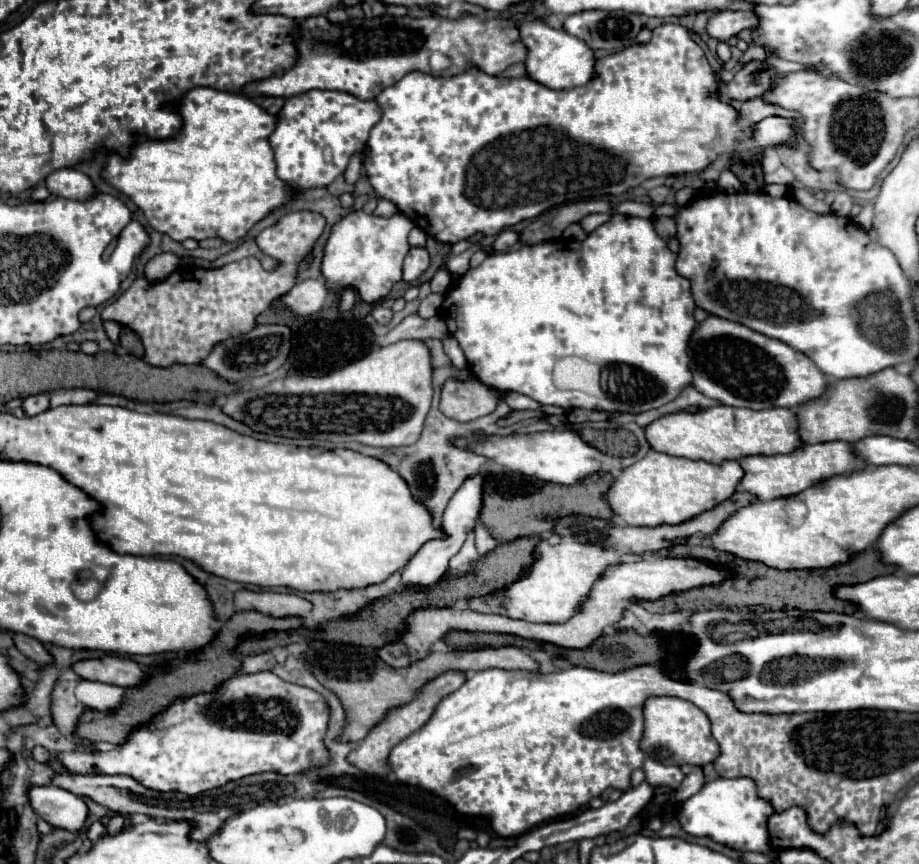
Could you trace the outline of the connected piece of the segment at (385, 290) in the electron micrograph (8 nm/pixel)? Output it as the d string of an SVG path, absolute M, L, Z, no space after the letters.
M350 211L340 223L334 225L324 249L322 273L326 285L330 289L350 285L366 303L376 303L378 299L386 297L394 283L402 279L402 263L410 251L408 233L412 227L412 221L400 213L384 219L366 215L364 211Z

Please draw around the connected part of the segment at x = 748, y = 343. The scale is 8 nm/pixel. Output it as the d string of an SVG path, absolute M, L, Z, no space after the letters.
M712 315L694 329L688 345L688 357L692 387L702 395L730 407L794 409L820 397L826 389L826 375L804 353L778 339L756 333L742 323Z

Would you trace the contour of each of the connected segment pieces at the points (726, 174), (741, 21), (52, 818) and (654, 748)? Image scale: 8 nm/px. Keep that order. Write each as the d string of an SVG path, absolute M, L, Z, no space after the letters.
M724 169L722 175L720 175L720 179L718 179L718 189L726 191L726 193L736 193L742 187L740 187L740 181L736 179L736 175L730 169Z
M718 11L708 19L706 31L710 37L714 37L718 41L728 41L742 29L756 27L756 23L758 23L758 19L750 11Z
M42 785L42 787L28 787L26 791L32 811L44 821L48 821L52 827L62 827L68 831L80 831L84 827L88 807L84 801L70 791L64 791L54 785Z
M648 697L644 701L644 735L640 739L640 749L664 765L706 765L712 763L720 749L710 733L708 717L690 701L676 697Z

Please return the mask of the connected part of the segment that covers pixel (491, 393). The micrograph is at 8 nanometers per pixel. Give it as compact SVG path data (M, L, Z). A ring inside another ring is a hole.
M446 379L440 393L440 411L454 421L472 421L496 409L502 395L478 379Z

